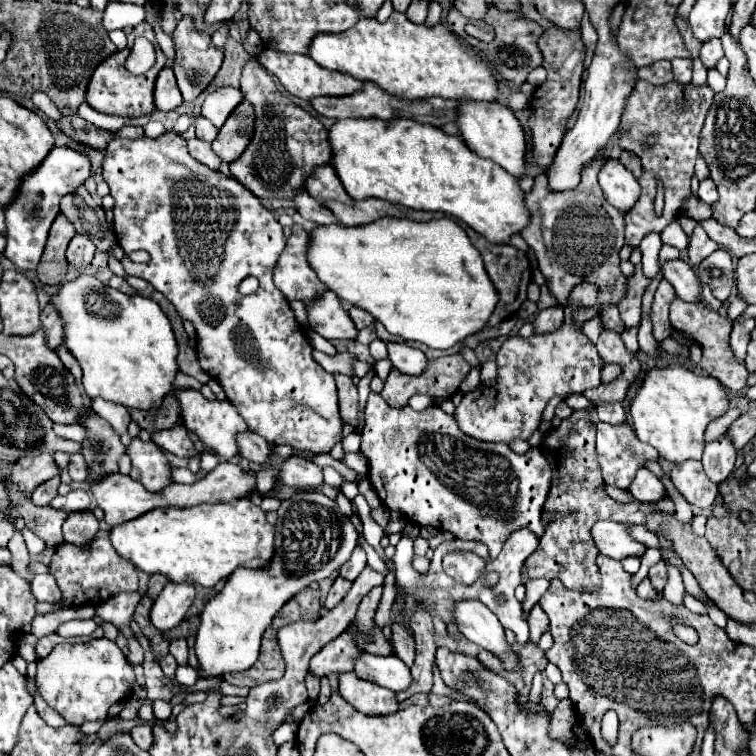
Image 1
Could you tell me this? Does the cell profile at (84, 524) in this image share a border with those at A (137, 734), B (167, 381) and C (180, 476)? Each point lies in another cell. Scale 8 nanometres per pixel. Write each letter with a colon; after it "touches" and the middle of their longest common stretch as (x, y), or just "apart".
A: apart
B: apart
C: apart

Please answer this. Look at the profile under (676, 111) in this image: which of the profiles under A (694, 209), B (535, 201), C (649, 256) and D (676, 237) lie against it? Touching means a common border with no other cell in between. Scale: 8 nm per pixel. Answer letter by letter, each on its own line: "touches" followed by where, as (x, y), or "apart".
A: touches (682, 204)
B: touches (624, 229)
C: touches (645, 235)
D: touches (667, 224)

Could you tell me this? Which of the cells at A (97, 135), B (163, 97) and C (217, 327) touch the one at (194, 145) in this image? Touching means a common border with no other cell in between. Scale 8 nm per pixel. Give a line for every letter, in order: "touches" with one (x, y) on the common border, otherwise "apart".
A: apart
B: apart
C: touches (198, 161)

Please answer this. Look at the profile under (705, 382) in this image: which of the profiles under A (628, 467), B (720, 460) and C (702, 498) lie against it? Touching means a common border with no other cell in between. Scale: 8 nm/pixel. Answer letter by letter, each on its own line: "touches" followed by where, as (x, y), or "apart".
A: touches (645, 443)
B: touches (702, 452)
C: touches (688, 459)

